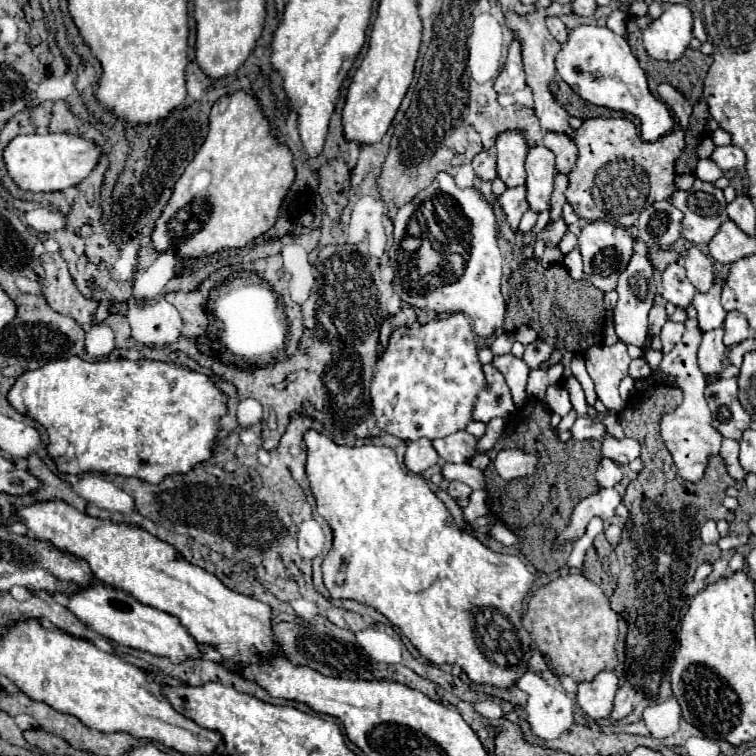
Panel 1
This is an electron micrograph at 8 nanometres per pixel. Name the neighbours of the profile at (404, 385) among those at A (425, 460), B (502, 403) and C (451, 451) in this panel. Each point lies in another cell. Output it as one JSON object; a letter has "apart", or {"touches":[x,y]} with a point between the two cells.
{"A":{"touches":[422,437]},"B":{"touches":[479,392]},"C":{"touches":[448,435]}}

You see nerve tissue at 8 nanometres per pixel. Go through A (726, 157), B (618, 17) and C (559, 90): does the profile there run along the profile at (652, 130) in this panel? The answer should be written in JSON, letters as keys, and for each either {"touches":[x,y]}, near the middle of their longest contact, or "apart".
{"A":"apart","B":{"touches":[615,32]},"C":{"touches":[582,97]}}

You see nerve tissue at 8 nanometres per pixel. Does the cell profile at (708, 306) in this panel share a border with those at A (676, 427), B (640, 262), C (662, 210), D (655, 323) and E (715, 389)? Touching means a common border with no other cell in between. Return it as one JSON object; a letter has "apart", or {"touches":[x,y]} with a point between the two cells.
{"A":{"touches":[697,318]},"B":"apart","C":"apart","D":"apart","E":"apart"}

